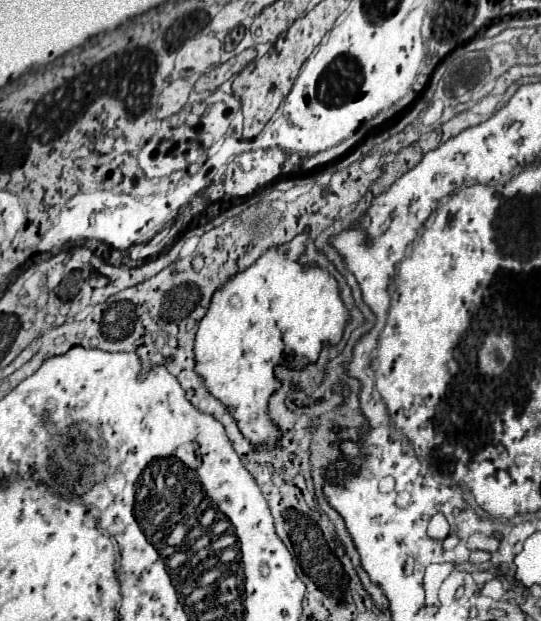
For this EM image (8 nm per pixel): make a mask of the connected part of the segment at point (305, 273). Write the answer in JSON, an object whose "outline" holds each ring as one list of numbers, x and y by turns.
{"outline":[[306,228,290,242,266,250,246,270,230,276,226,284,214,292,210,300,210,308,200,320,196,332,194,370,198,376,204,378,206,390,226,406,226,410,232,414,240,432,254,446,254,450,278,448,278,442,282,438,280,428,268,416,270,396,280,388,280,380,274,376,274,368,278,364,300,366,302,360,304,364,316,362,324,344,336,346,342,340,344,328,350,320,350,314,340,298,340,288,336,278,320,266,304,266,298,262,300,256,306,252,308,236,310,230]]}

